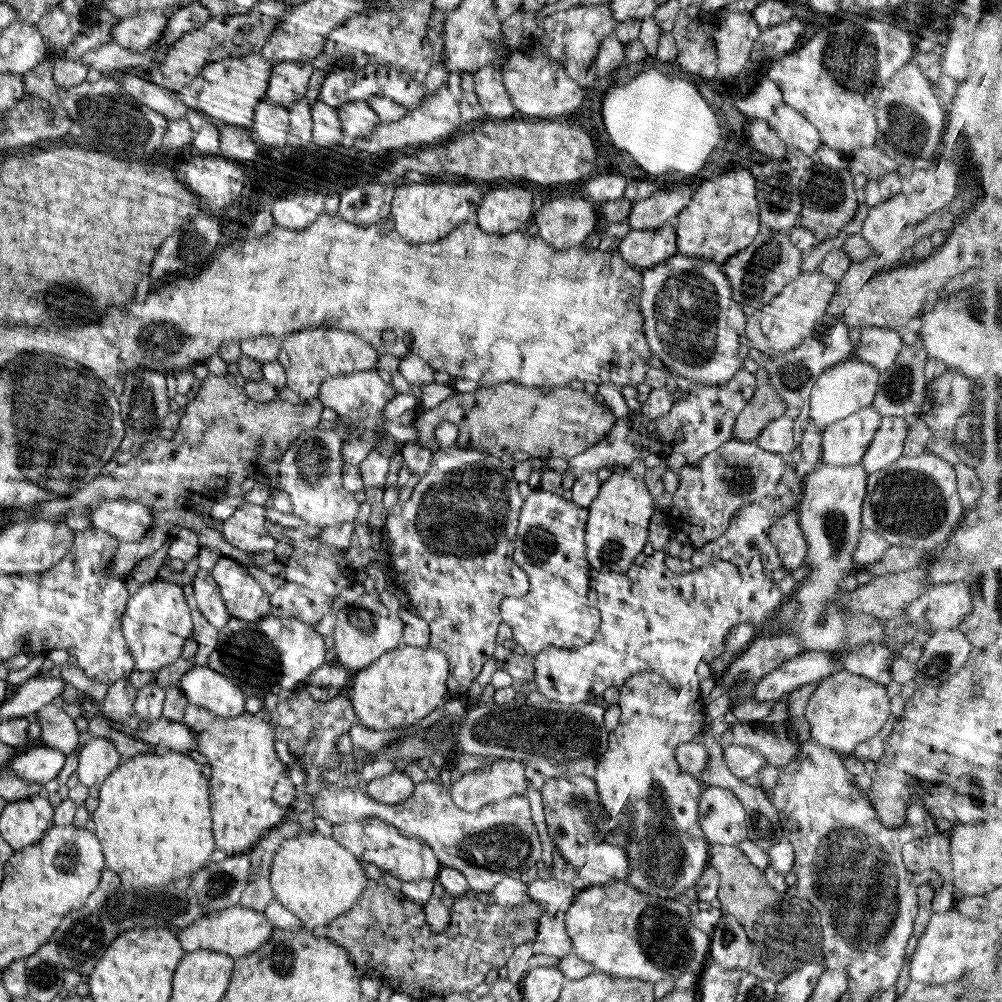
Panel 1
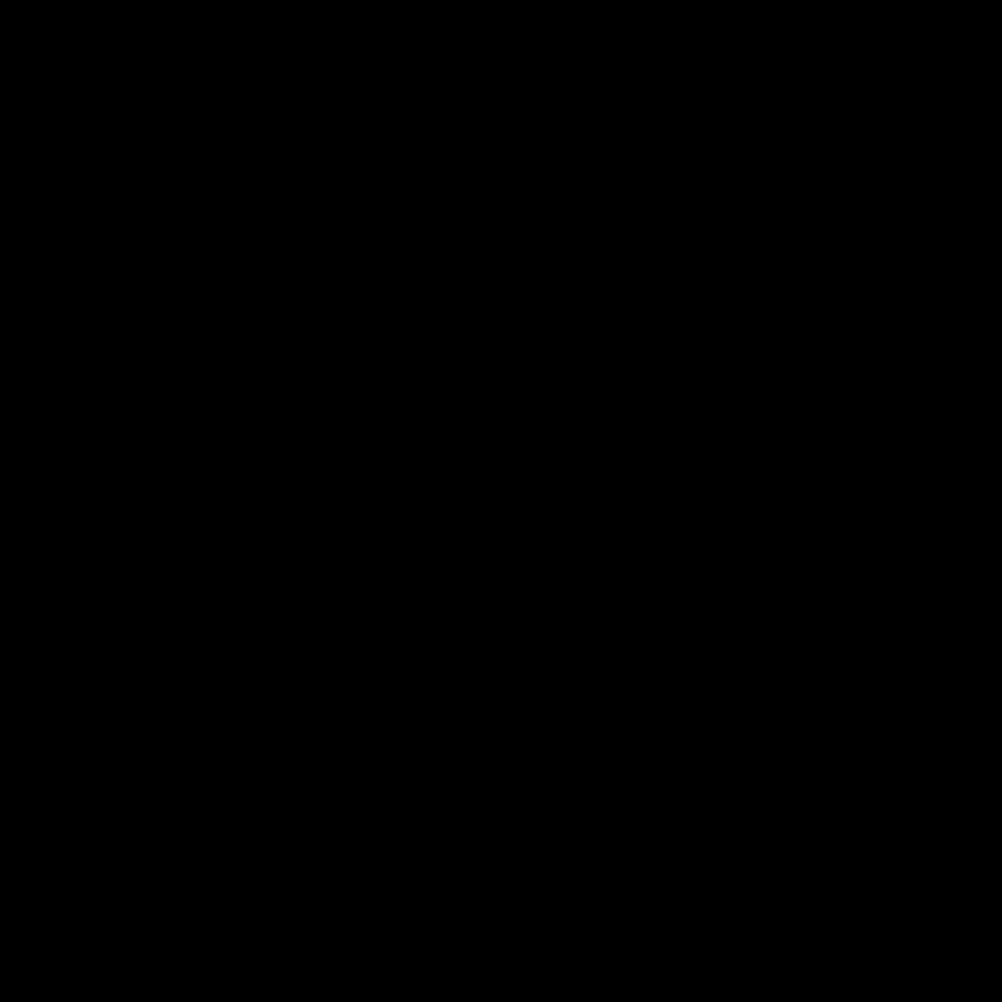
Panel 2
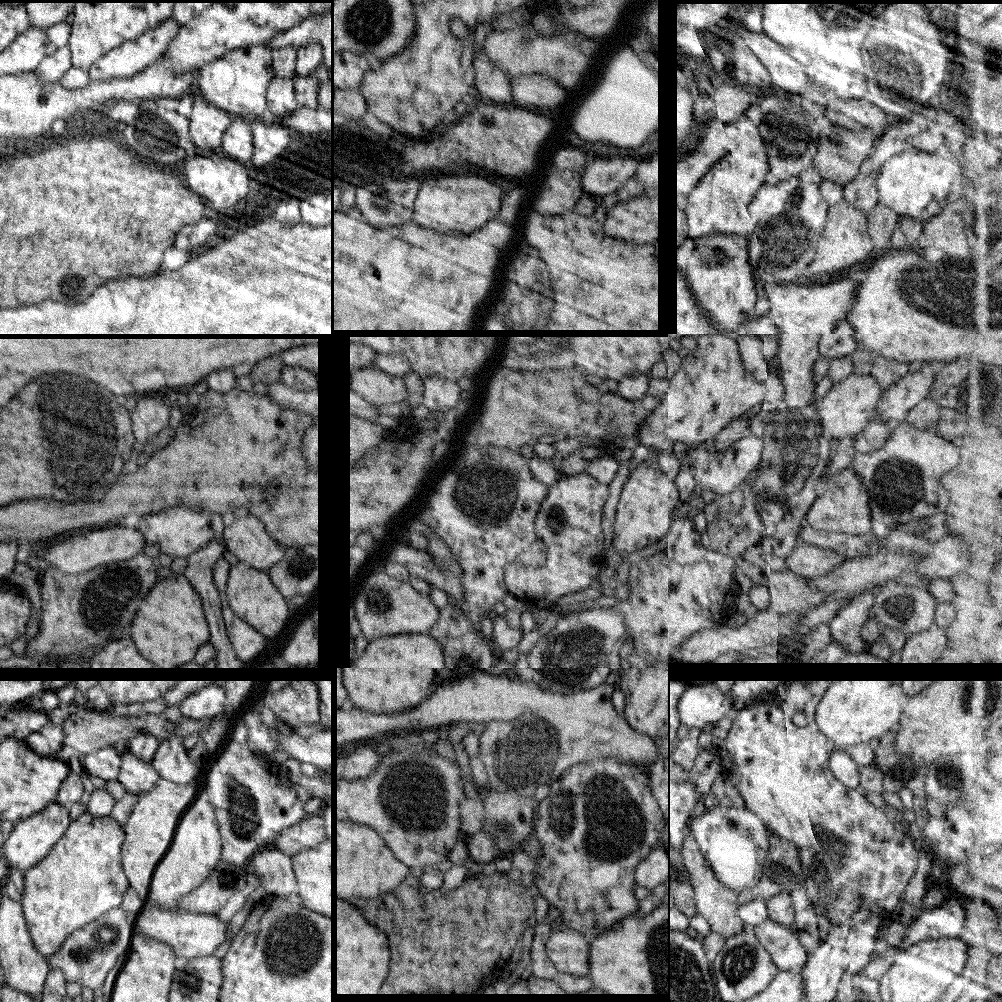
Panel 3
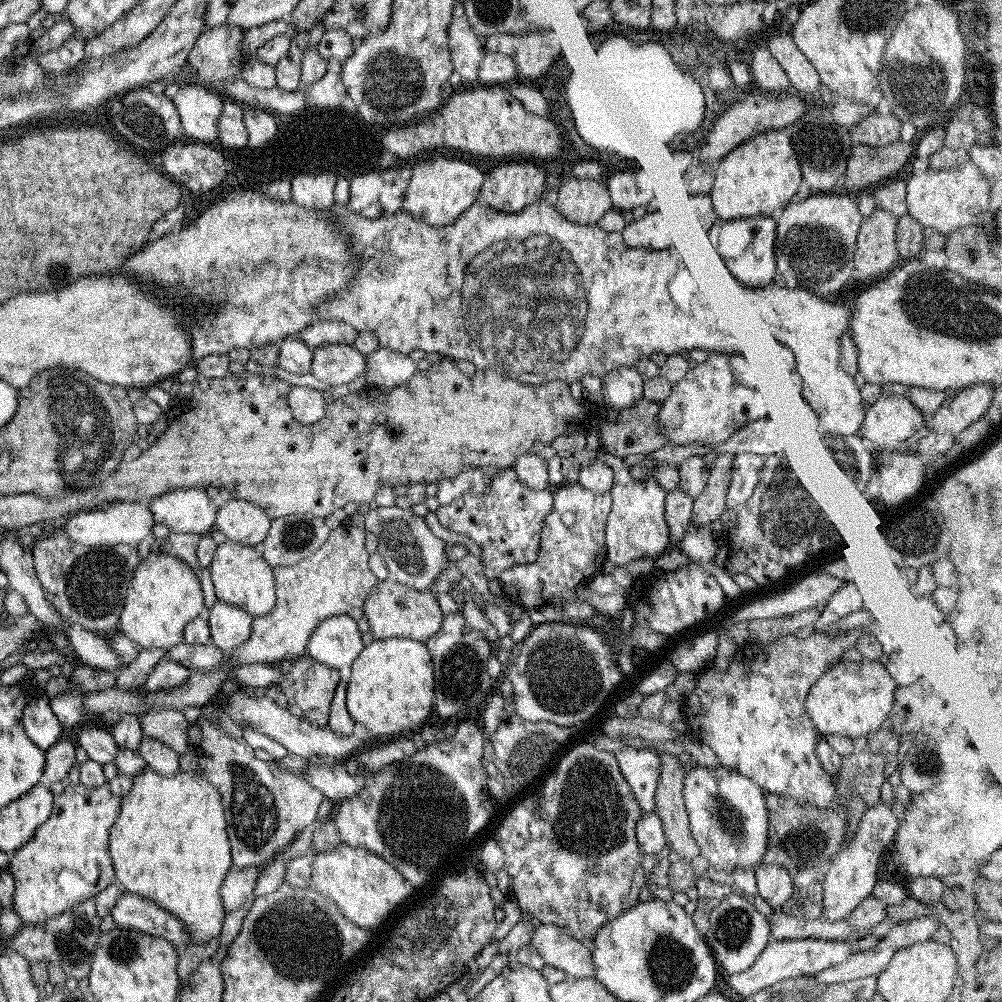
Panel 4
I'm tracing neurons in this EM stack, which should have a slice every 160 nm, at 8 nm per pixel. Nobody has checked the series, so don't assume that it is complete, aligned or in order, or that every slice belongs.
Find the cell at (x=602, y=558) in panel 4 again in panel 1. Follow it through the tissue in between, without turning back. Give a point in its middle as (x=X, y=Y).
(x=550, y=542)

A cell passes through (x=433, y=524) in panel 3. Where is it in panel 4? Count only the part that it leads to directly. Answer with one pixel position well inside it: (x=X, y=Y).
(x=507, y=525)

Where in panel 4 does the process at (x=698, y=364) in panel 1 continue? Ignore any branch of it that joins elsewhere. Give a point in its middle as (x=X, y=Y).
(x=748, y=247)

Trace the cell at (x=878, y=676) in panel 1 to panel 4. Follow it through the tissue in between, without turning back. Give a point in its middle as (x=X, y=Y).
(x=850, y=598)

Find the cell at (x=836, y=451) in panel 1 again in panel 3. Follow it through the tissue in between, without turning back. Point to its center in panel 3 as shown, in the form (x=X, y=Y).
(x=852, y=404)

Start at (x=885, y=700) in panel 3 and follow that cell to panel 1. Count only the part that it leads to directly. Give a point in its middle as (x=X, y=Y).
(x=845, y=709)

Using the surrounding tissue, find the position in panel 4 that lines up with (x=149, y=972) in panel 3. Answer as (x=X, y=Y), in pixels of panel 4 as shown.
(x=153, y=972)

